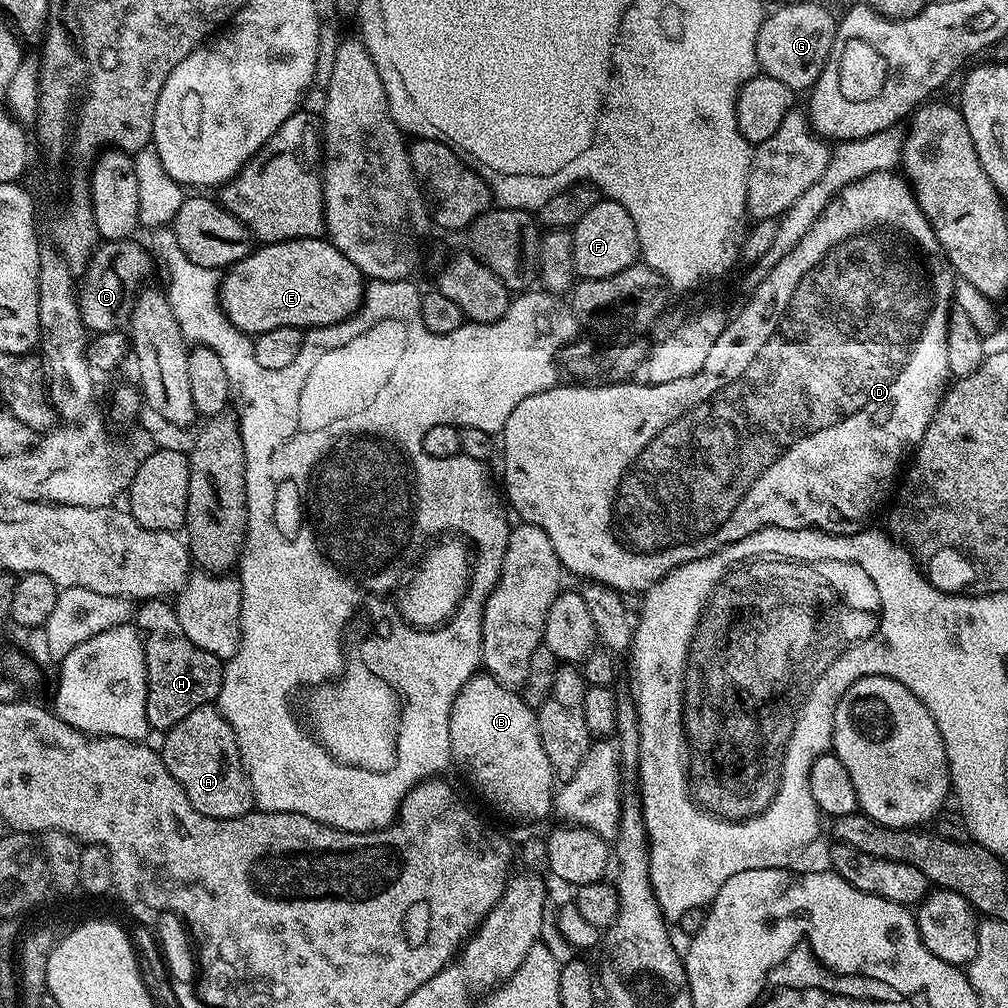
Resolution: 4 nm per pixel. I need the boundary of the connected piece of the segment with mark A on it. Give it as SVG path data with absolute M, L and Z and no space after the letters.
M215 703L190 710L182 722L167 729L163 736L162 755L166 770L170 770L172 777L182 786L194 810L219 820L236 820L253 811L252 791L240 764L234 730Z

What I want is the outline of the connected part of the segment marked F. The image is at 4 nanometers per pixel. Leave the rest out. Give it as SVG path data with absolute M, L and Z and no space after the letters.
M600 198L571 229L571 234L574 242L574 270L579 279L610 278L618 274L618 270L626 270L641 259L634 218L630 218L630 214L626 214L626 210L613 200Z

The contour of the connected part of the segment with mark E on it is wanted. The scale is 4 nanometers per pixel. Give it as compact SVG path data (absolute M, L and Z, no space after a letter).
M321 238L318 240L283 240L277 244L264 244L257 247L246 258L242 258L237 264L233 264L231 268L223 273L218 289L220 298L220 309L224 311L224 317L240 332L246 332L249 336L255 338L261 336L266 330L278 330L278 326L290 326L301 330L311 330L314 328L325 328L331 324L337 324L343 320L347 320L349 316L356 315L360 310L361 303L364 298L364 290L366 287L365 277L360 275L358 266L354 266L354 262L350 262L350 258L346 258L346 254L342 254L342 250L338 250L332 245L331 240Z

